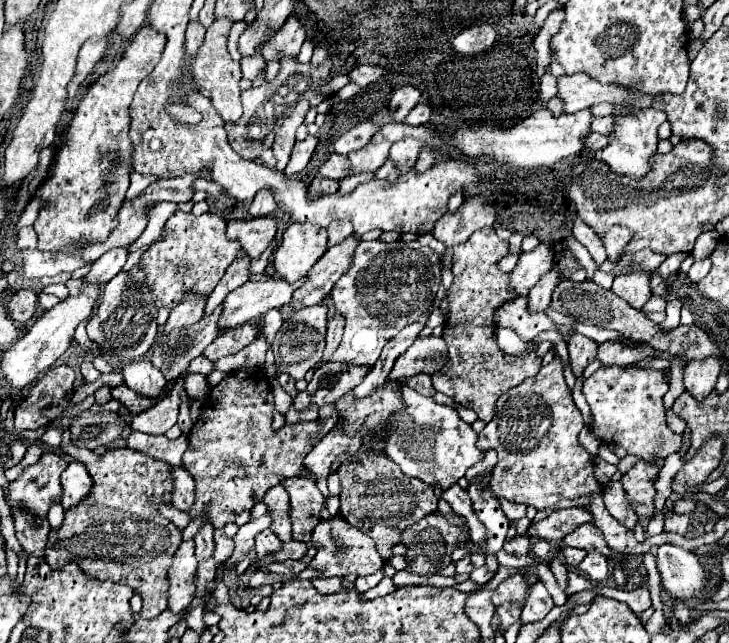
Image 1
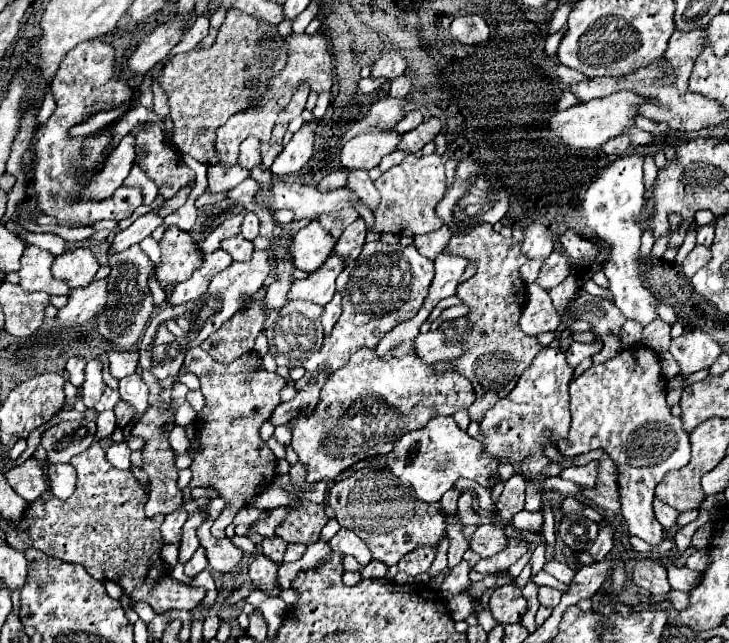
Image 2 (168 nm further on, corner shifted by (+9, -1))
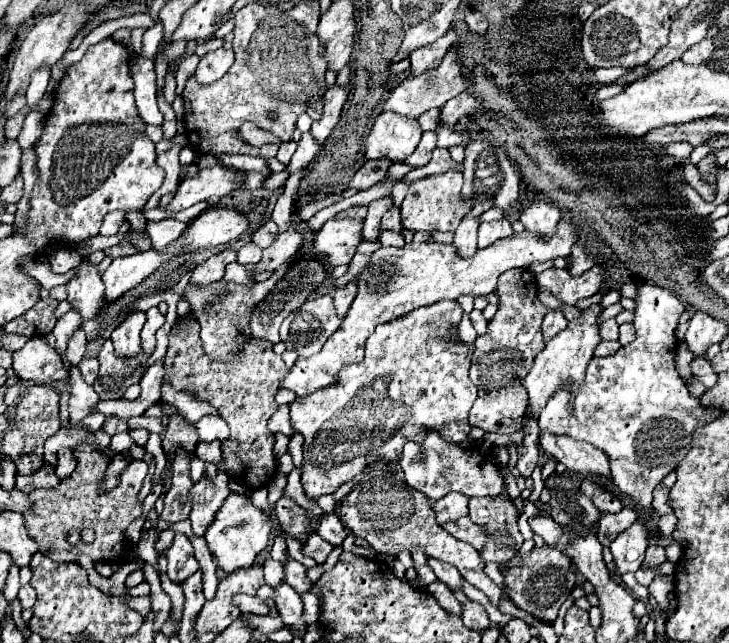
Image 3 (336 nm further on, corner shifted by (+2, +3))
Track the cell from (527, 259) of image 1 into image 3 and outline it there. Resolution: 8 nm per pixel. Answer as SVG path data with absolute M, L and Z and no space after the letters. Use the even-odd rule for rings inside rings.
M534 202L520 214L520 222L532 234L538 234L544 240L550 240L560 222L560 210L546 202Z

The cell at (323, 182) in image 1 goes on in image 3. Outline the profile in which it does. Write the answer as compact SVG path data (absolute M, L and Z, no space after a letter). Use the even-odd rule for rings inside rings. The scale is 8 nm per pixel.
M368 160L368 162L364 162L364 166L352 176L348 188L366 190L366 188L370 188L370 186L386 180L388 166L390 166L388 160Z

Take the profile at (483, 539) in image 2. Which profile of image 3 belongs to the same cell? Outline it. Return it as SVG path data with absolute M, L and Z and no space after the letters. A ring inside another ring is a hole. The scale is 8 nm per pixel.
M468 516L456 520L456 522L446 522L444 528L452 534L452 536L458 536L458 540L464 540L468 544L472 544L478 552L482 552L482 548L486 546L488 542L488 530L482 528L480 524L474 524L470 522Z

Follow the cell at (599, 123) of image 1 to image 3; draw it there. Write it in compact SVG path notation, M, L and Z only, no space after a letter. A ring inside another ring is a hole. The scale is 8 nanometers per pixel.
M670 142L664 146L664 152L674 158L688 158L692 152L692 146L688 142Z

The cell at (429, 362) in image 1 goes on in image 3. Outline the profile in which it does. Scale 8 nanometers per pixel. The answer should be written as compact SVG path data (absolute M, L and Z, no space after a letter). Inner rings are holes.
M472 310L472 312L470 312L470 318L472 318L472 326L474 326L474 330L478 332L478 336L482 336L482 334L486 332L486 324L488 324L488 320L482 316L480 310Z

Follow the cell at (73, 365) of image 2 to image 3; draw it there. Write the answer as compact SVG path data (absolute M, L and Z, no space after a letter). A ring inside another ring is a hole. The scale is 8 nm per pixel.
M78 328L78 330L72 334L70 342L68 342L66 358L68 358L68 362L70 362L72 366L78 366L78 364L82 362L82 358L84 358L84 352L86 352L86 334L84 334L82 328Z

